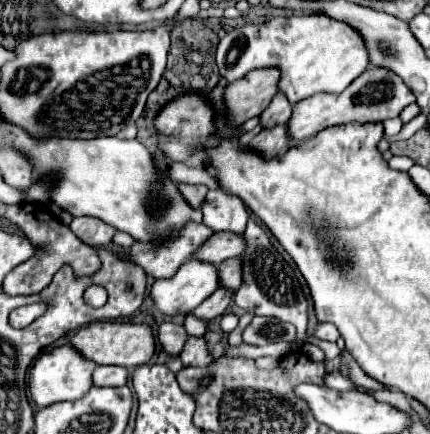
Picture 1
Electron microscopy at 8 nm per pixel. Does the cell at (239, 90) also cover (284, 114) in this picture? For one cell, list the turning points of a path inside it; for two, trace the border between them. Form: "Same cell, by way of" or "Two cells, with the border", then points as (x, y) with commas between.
Two cells, with the border (260, 115), (263, 113), (263, 110), (265, 110), (265, 108), (267, 108), (267, 106), (271, 104), (273, 98), (280, 91)

